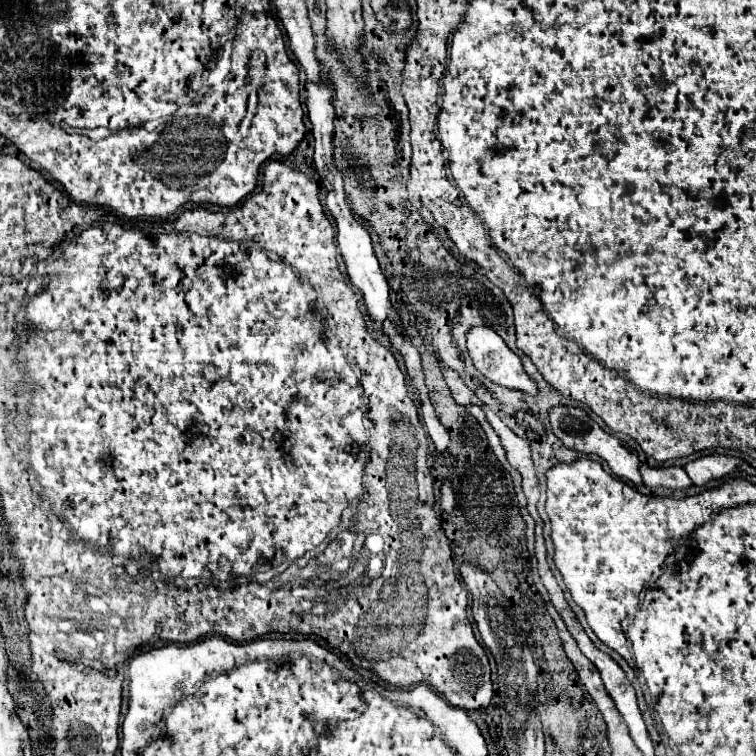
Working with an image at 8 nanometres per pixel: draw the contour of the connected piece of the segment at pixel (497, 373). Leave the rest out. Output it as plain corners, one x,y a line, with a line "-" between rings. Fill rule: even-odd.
474,327
466,333
466,339
472,363
486,379
516,391
524,391
530,397
540,393
538,383
524,371
520,357
512,353
502,337
490,327

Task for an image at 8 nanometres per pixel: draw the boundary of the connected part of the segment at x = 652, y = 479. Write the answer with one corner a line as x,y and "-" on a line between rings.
640,465
642,479
650,489
688,489
692,487
692,479
684,473
682,467
658,467
652,469
648,465

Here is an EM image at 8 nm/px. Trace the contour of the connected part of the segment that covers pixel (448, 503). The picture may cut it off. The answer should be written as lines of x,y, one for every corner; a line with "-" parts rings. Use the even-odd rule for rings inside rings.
444,483
444,485
442,485
440,503
442,503
442,509
444,509
446,513
452,513
452,509
454,509
454,493
452,493
450,483

